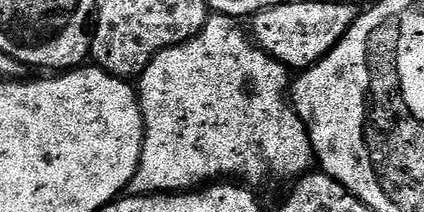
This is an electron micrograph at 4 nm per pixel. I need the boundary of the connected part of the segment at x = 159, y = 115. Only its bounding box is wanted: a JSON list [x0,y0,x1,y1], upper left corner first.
[130,17,317,196]

